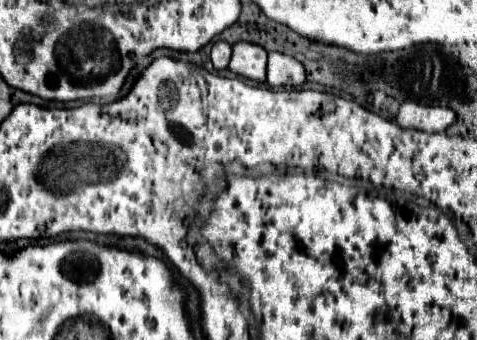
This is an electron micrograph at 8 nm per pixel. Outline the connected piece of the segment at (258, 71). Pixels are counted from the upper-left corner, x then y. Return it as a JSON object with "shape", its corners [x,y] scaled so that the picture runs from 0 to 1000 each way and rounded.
{"shape":[[[499,124],[486,141],[486,176],[478,200],[512,229],[558,241],[558,147],[541,129]]]}

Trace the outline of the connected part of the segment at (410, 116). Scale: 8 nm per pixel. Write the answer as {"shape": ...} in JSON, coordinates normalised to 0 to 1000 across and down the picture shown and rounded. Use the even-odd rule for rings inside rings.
{"shape":[[[847,300],[830,335],[830,359],[847,376],[872,376],[885,388],[931,388],[956,359],[956,329],[927,312],[885,312]]]}

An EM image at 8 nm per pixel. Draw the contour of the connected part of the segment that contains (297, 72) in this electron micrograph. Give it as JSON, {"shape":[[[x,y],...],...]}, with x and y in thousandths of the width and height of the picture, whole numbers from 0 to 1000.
{"shape":[[[562,159],[562,247],[570,253],[629,253],[642,241],[637,194],[604,159]]]}

